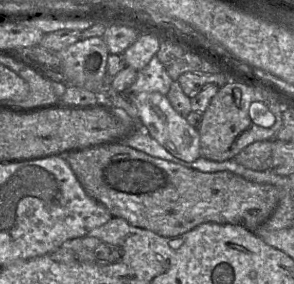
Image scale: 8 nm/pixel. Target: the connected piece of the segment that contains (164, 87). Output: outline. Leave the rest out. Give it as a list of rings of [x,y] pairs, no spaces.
[[[156,54],[146,67],[138,71],[135,82],[122,93],[127,97],[128,94],[140,92],[159,92],[167,95],[173,81]]]

